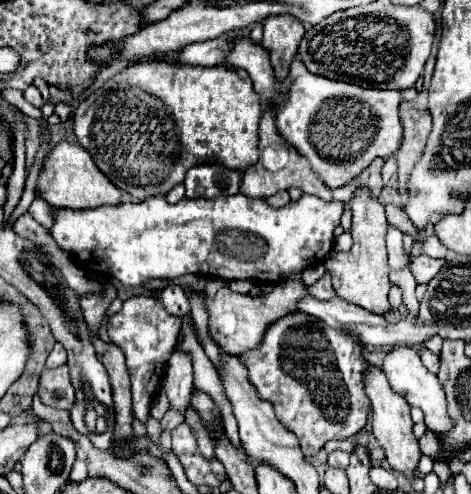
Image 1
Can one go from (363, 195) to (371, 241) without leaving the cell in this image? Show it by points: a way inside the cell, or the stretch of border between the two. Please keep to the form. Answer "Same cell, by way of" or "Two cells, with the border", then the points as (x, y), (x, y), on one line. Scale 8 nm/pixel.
Same cell, by way of (375, 224)

